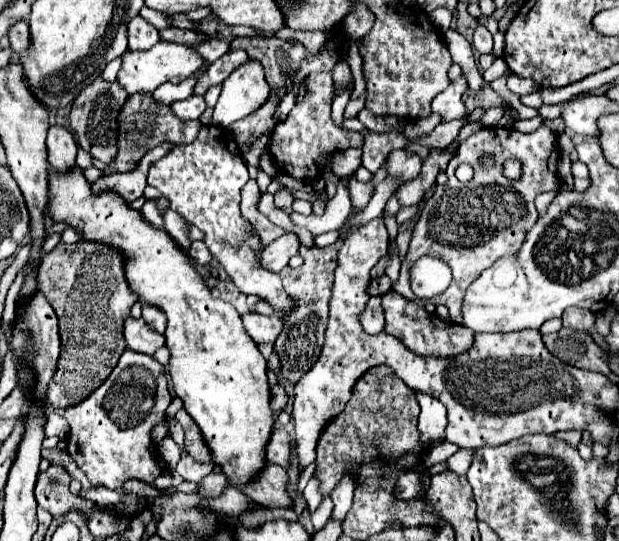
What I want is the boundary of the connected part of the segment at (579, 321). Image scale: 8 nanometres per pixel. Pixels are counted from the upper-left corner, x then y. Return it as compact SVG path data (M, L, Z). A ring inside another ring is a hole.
M568 308L562 316L564 328L572 328L572 330L580 330L580 332L588 332L594 328L596 324L596 316L590 310L582 310L582 308Z

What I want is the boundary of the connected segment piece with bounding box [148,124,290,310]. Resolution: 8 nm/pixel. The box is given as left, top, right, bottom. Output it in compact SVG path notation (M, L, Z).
M212 124L202 126L192 144L172 146L166 156L150 164L148 172L148 184L158 188L162 196L170 200L170 208L204 232L204 244L238 290L244 294L262 296L274 308L286 310L290 308L290 298L282 288L282 280L278 274L262 268L260 254L264 244L252 224L240 214L240 190L248 180L250 176L240 148L234 144L234 136L230 136L230 130Z

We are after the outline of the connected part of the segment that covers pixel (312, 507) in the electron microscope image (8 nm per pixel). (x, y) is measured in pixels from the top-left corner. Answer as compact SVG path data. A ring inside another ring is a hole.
M310 478L308 486L304 488L304 498L306 498L308 510L310 510L310 512L316 512L316 508L318 508L320 502L322 502L322 496L320 496L320 492L318 492L318 482L316 482L316 478Z

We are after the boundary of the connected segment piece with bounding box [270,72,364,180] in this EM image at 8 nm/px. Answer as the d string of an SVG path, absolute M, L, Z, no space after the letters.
M332 72L312 73L306 78L307 94L302 104L296 104L284 122L278 122L270 134L270 154L278 168L296 180L316 180L320 174L320 160L328 152L362 148L364 136L338 128L330 116L330 102L334 98Z

